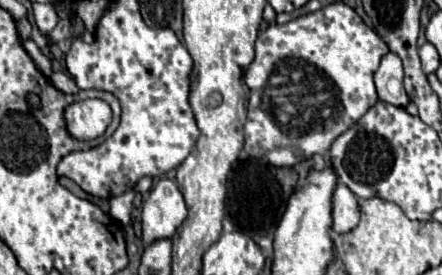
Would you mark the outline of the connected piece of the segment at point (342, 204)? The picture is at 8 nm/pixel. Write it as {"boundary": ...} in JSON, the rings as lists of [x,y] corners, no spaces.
{"boundary":[[[338,181],[334,199],[332,199],[332,229],[336,233],[348,233],[354,229],[360,221],[360,207],[356,195],[342,183]]]}

